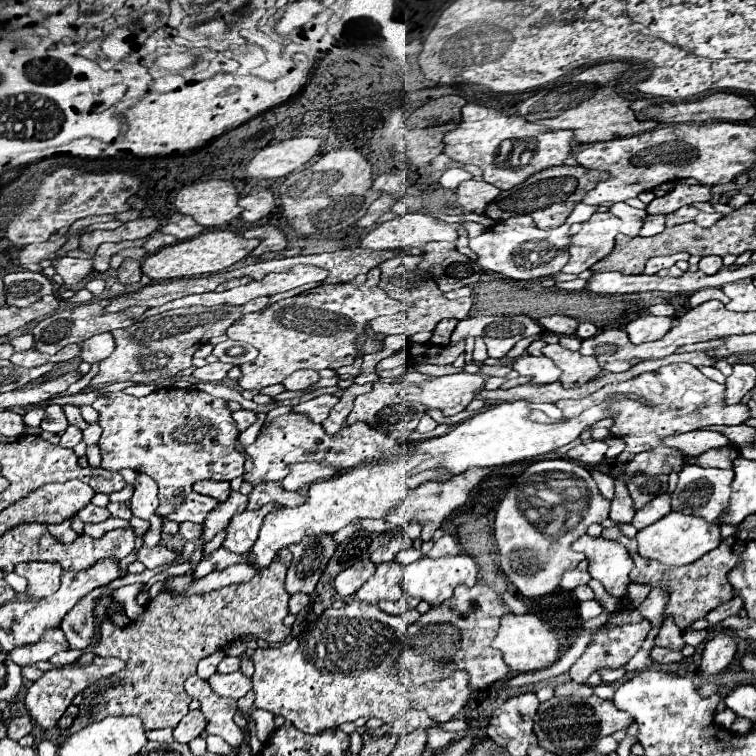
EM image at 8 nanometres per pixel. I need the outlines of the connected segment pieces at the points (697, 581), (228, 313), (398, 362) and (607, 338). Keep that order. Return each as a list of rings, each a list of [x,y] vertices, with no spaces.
[[[623,536],[623,544],[635,562],[635,568],[631,570],[631,582],[647,584],[651,588],[657,588],[657,586],[665,588],[669,592],[669,602],[665,606],[663,618],[667,618],[671,614],[671,618],[683,632],[689,630],[695,620],[705,618],[705,614],[711,612],[715,606],[721,606],[733,598],[735,592],[731,590],[731,584],[727,582],[727,574],[737,564],[737,554],[733,554],[733,542],[735,542],[735,538],[727,538],[715,550],[711,550],[711,554],[705,554],[703,558],[699,558],[693,564],[677,568],[677,566],[663,566],[659,562],[641,558],[637,554],[637,542],[633,538]]]
[[[259,296],[247,304],[231,306],[231,304],[219,304],[219,306],[191,306],[191,308],[177,308],[163,314],[157,314],[149,320],[137,322],[129,328],[113,330],[115,336],[115,350],[109,358],[101,362],[99,374],[93,378],[91,386],[105,384],[105,382],[137,382],[147,384],[155,380],[173,378],[177,372],[187,370],[192,366],[192,358],[195,351],[207,344],[213,336],[225,334],[225,330],[235,324],[241,316],[249,312],[257,312],[265,308],[269,302],[267,296]]]
[[[400,351],[394,353],[393,355],[381,360],[377,368],[381,370],[389,370],[390,368],[396,368],[407,363],[407,353],[405,351]]]
[[[601,330],[591,338],[591,342],[629,342],[629,338],[625,330]]]

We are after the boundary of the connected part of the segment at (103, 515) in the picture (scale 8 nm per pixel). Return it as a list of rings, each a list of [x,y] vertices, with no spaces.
[[[87,504],[83,510],[79,510],[77,516],[79,516],[83,522],[93,522],[93,524],[97,524],[97,522],[103,522],[103,520],[109,518],[109,510],[107,510],[107,508],[97,508],[97,506],[93,506],[93,504]]]

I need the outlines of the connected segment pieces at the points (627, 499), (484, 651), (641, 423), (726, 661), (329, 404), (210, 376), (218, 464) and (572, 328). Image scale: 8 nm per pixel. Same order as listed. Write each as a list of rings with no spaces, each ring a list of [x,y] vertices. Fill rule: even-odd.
[[[617,478],[615,480],[615,494],[613,494],[613,500],[611,500],[609,518],[613,522],[621,524],[621,522],[631,522],[633,520],[633,514],[635,514],[635,508],[631,506],[631,496],[627,492],[625,480],[623,478]]]
[[[475,584],[473,588],[457,586],[453,598],[433,606],[407,628],[405,650],[395,666],[399,682],[403,686],[421,686],[443,680],[449,676],[447,666],[453,670],[465,670],[469,674],[471,688],[485,688],[499,682],[507,676],[509,668],[501,654],[491,648],[491,642],[499,630],[499,618],[507,612],[507,604],[503,604],[487,584]]]
[[[669,364],[655,372],[645,372],[633,380],[627,380],[621,384],[609,384],[581,400],[559,400],[557,406],[563,410],[565,418],[575,418],[583,410],[591,408],[593,404],[603,404],[605,400],[611,402],[609,412],[613,418],[613,426],[609,428],[609,432],[627,444],[625,450],[615,458],[617,464],[631,462],[635,454],[659,446],[669,436],[701,430],[711,424],[737,426],[751,418],[747,404],[743,402],[727,404],[725,386],[715,380],[709,380],[691,364]],[[613,394],[617,394],[617,398]],[[629,394],[637,394],[643,400],[641,402],[633,400],[629,398]]]
[[[727,630],[715,634],[701,652],[701,662],[699,662],[701,674],[713,676],[713,674],[725,670],[731,664],[731,660],[735,658],[735,650],[737,650],[737,638],[731,638],[731,634],[727,634]]]
[[[323,394],[323,396],[317,396],[309,402],[301,402],[293,408],[293,412],[301,412],[301,414],[307,414],[313,422],[323,422],[327,416],[329,416],[329,410],[339,402],[339,398],[335,394]]]
[[[213,362],[213,364],[205,364],[203,368],[195,368],[195,372],[191,374],[195,380],[199,382],[219,382],[227,376],[227,372],[231,370],[231,364],[225,362]]]
[[[161,388],[143,398],[127,396],[125,392],[105,392],[99,394],[91,406],[99,412],[99,426],[103,428],[99,438],[101,468],[113,472],[131,468],[153,478],[159,486],[159,516],[167,516],[171,510],[177,510],[179,502],[191,492],[191,486],[197,480],[233,480],[243,476],[245,458],[235,450],[239,430],[231,412],[225,408],[225,400],[221,398],[213,398],[201,390]]]
[[[545,316],[539,320],[539,324],[543,326],[543,330],[553,332],[553,334],[575,334],[579,322],[575,318],[569,316]]]

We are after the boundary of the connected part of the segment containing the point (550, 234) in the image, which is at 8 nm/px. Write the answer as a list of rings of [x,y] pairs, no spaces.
[[[519,214],[519,216],[501,220],[497,224],[489,226],[481,236],[477,236],[469,242],[469,248],[477,254],[477,264],[483,270],[497,272],[511,280],[545,278],[545,276],[557,274],[561,270],[561,266],[569,260],[569,252],[567,252],[567,248],[571,244],[569,228],[571,228],[571,224],[565,222],[563,226],[559,226],[555,230],[541,232],[539,228],[535,228],[529,214]]]

